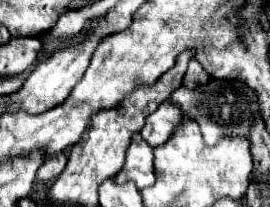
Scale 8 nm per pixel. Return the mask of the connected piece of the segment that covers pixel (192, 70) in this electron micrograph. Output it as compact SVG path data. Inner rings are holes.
M192 59L190 65L188 65L188 71L186 71L186 75L184 75L184 85L186 85L186 87L194 87L194 83L200 83L200 81L202 81L202 85L204 85L204 83L212 81L212 77L204 71L204 67L202 67L196 59Z

